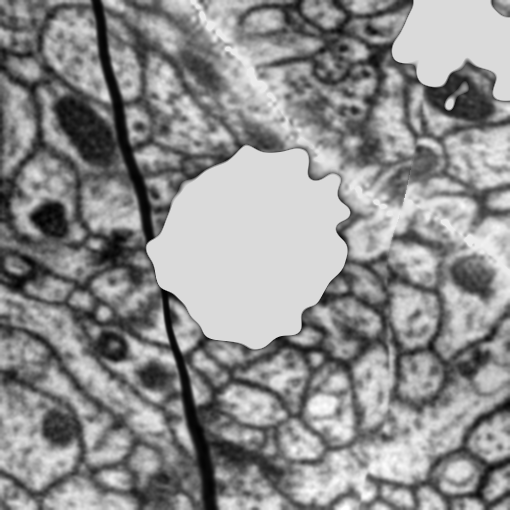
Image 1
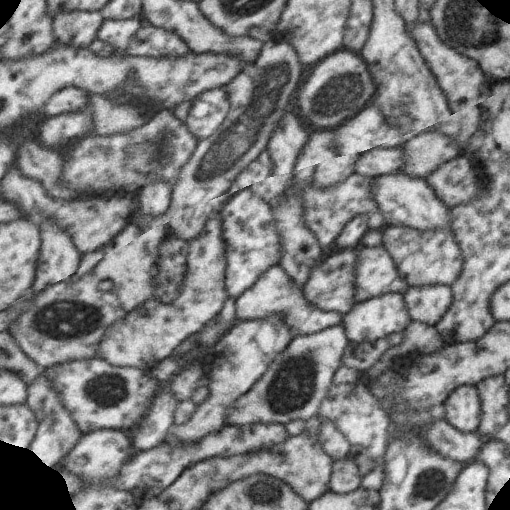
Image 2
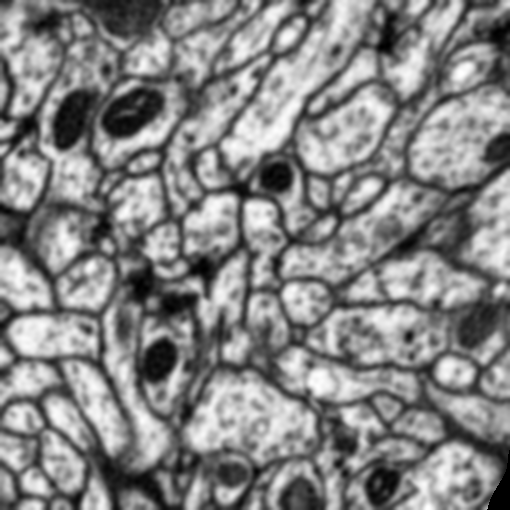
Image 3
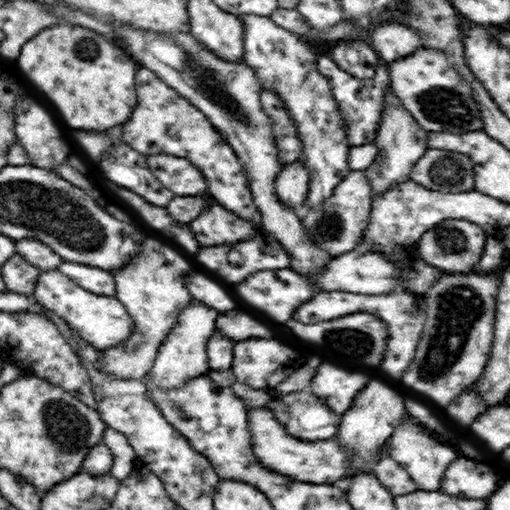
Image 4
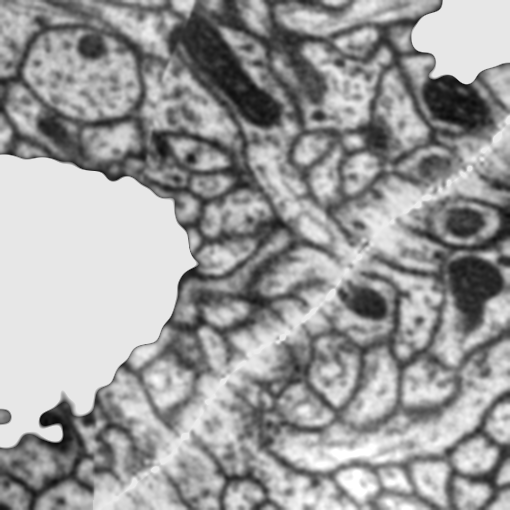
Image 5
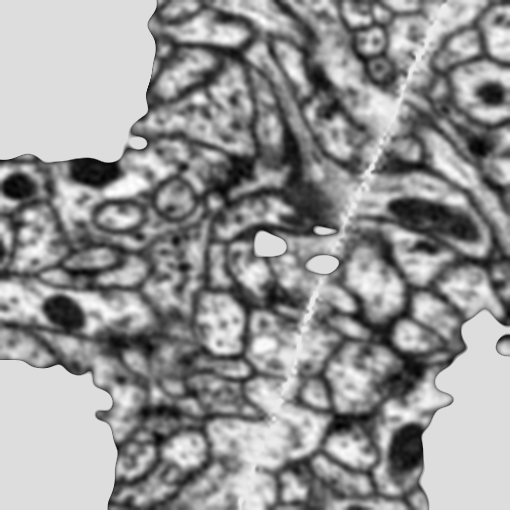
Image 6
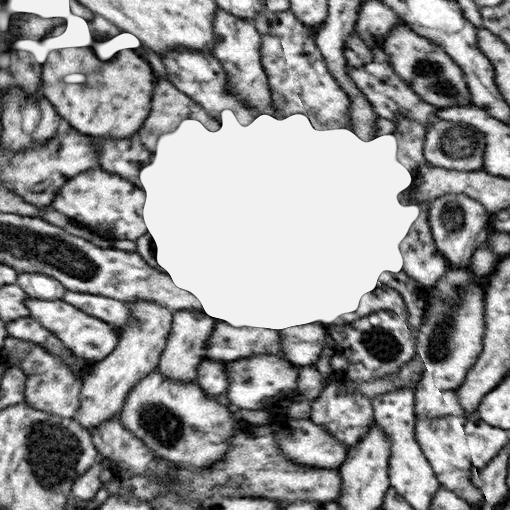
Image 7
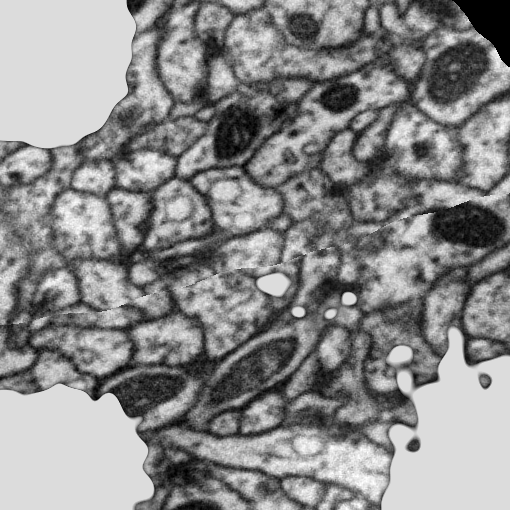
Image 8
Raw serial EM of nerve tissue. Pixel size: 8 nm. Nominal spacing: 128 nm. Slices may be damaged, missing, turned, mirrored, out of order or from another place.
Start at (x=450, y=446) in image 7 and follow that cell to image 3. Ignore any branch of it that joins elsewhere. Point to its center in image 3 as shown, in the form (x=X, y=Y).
(x=26, y=381)

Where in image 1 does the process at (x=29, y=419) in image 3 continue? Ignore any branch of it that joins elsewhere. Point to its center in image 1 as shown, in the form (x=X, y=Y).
(x=460, y=476)

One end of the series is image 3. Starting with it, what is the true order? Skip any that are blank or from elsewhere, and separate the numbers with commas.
3, 7, 4, 5, 1, 2, 8, 6

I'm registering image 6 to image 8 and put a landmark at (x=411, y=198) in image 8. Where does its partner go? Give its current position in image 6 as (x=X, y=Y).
(x=86, y=198)

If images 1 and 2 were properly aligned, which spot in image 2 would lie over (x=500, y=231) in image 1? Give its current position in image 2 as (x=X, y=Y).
(x=388, y=49)

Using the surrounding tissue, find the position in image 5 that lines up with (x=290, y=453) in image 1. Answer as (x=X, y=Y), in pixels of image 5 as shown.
(x=297, y=413)

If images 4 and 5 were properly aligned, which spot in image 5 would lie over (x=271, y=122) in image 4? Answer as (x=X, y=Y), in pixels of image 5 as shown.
(x=276, y=102)

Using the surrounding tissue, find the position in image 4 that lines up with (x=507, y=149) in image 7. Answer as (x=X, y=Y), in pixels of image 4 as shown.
(x=503, y=171)

